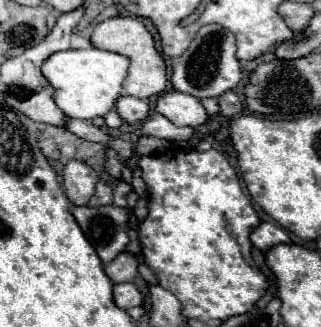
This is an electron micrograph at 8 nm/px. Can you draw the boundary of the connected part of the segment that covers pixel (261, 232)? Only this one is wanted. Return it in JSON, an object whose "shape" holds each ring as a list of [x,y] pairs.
{"shape":[[[260,223],[252,235],[250,235],[254,247],[258,247],[260,251],[268,251],[280,243],[292,243],[290,235],[280,227],[280,225],[274,225],[274,223]]]}

